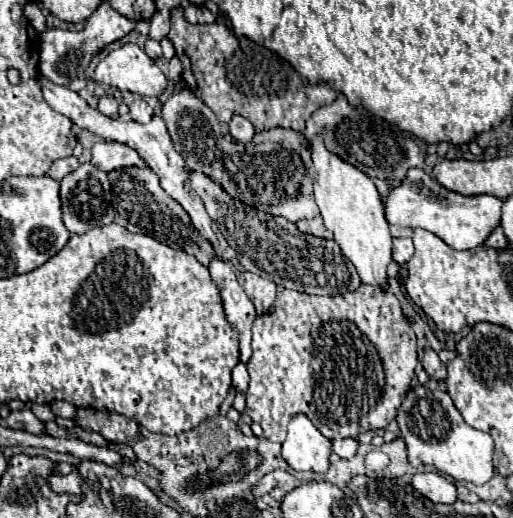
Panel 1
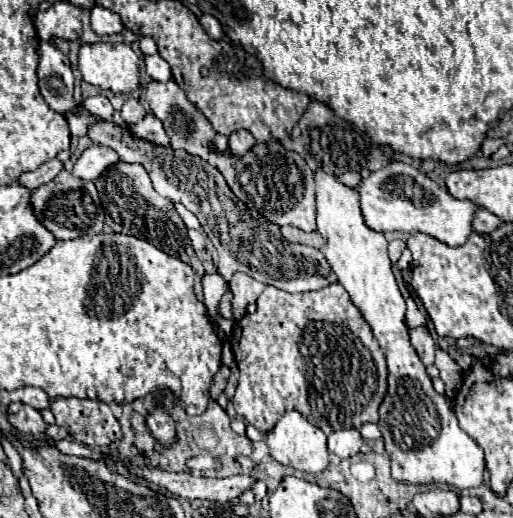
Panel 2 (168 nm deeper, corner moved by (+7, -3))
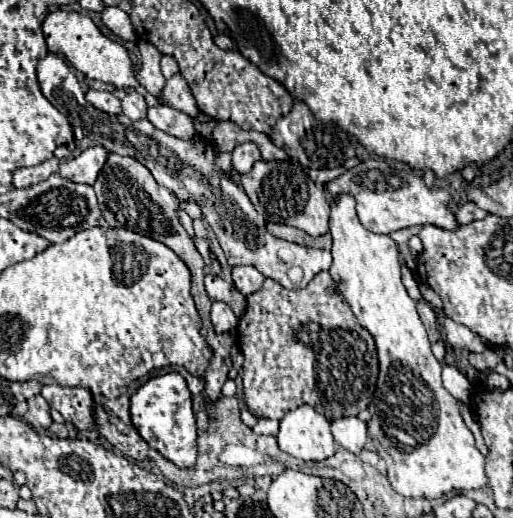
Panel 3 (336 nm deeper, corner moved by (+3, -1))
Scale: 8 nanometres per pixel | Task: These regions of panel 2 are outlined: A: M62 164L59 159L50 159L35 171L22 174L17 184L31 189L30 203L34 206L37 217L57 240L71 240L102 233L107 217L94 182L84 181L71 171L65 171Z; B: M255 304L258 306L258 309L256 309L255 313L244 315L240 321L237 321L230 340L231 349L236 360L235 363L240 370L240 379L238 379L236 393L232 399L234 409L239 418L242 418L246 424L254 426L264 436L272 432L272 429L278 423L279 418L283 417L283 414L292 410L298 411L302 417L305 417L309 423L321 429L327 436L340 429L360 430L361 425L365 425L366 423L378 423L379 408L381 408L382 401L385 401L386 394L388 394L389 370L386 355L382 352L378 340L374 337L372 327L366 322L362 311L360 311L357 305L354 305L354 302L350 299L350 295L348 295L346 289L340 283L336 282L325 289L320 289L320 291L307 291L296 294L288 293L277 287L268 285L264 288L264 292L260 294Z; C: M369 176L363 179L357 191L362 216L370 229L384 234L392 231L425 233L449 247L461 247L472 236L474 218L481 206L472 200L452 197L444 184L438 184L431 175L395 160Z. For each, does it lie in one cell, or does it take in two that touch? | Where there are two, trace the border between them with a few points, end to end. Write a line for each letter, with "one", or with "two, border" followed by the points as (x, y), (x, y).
A: two, border (63, 170), (48, 182), (31, 190)
B: one
C: one

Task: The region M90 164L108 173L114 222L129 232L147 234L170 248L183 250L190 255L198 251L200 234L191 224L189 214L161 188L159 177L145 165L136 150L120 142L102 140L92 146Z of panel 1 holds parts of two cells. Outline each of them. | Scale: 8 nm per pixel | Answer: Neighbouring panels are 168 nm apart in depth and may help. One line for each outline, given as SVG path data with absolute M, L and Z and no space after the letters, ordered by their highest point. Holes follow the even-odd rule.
M102 140L92 146L90 164L102 172L108 173L112 170L119 170L119 168L142 167L145 165L145 161L141 159L136 150L125 144Z
M147 165L112 170L108 172L108 180L112 189L114 222L119 226L127 228L129 232L147 234L170 248L183 250L190 255L198 251L200 234L191 224L189 214L161 188L159 177Z

